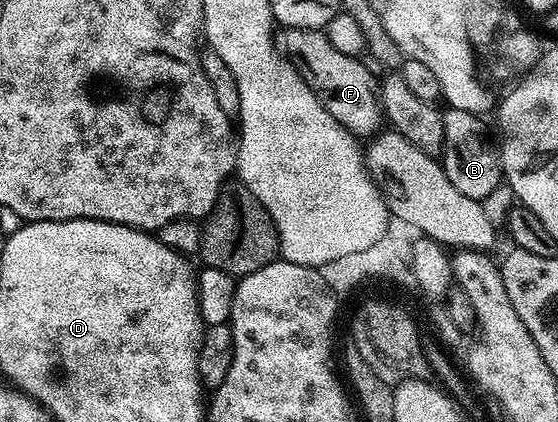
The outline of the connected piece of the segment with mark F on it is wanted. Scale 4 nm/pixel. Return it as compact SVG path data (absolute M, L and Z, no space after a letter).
M280 28L275 33L275 48L299 72L301 79L305 79L325 111L329 111L329 115L333 115L337 123L347 128L348 133L371 135L380 128L379 117L381 121L384 112L379 103L377 77L362 65L359 57L350 57L337 51L337 47L329 43L324 30Z

